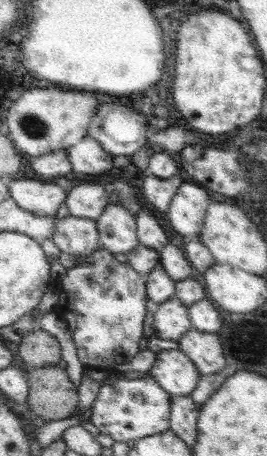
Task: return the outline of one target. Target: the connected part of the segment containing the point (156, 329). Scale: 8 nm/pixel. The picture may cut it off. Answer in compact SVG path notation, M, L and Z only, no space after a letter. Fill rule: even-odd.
M169 299L167 303L153 307L153 337L161 341L177 343L191 331L191 319L187 305L181 305L177 299Z

